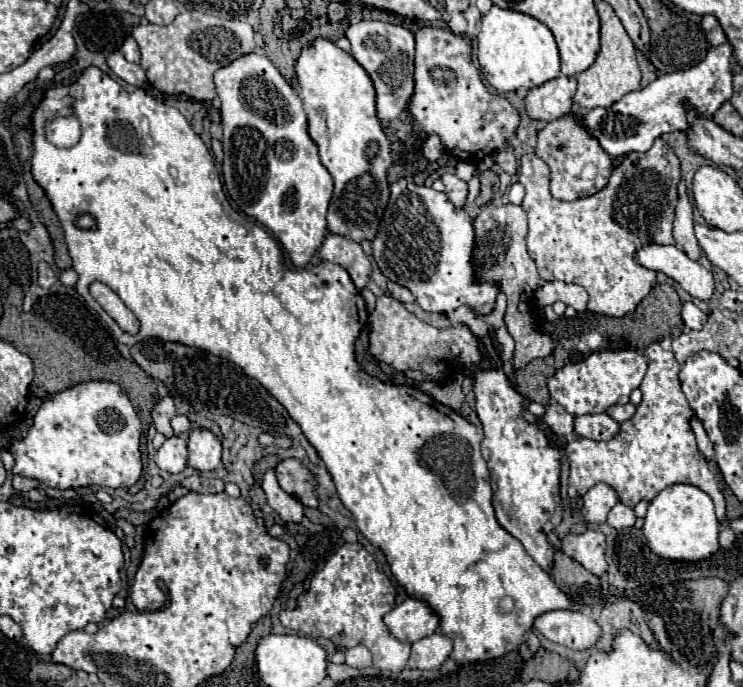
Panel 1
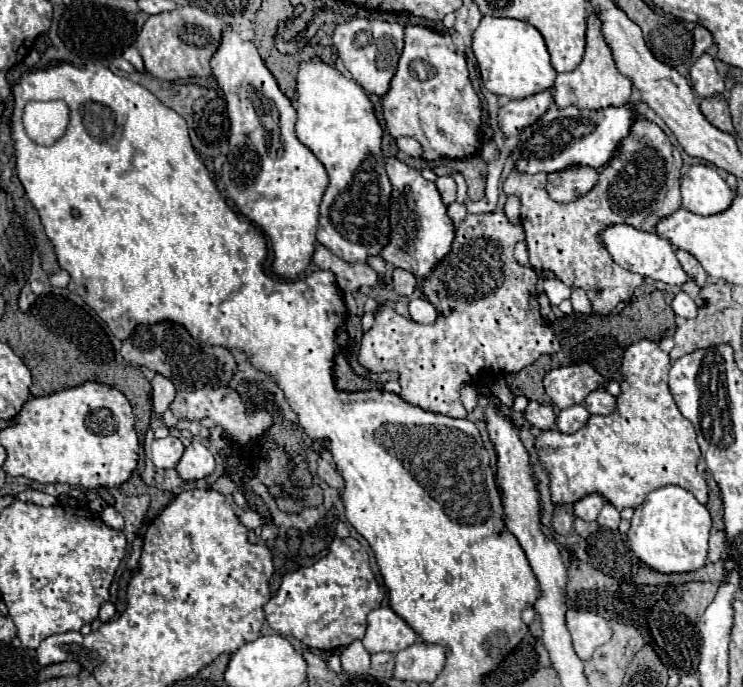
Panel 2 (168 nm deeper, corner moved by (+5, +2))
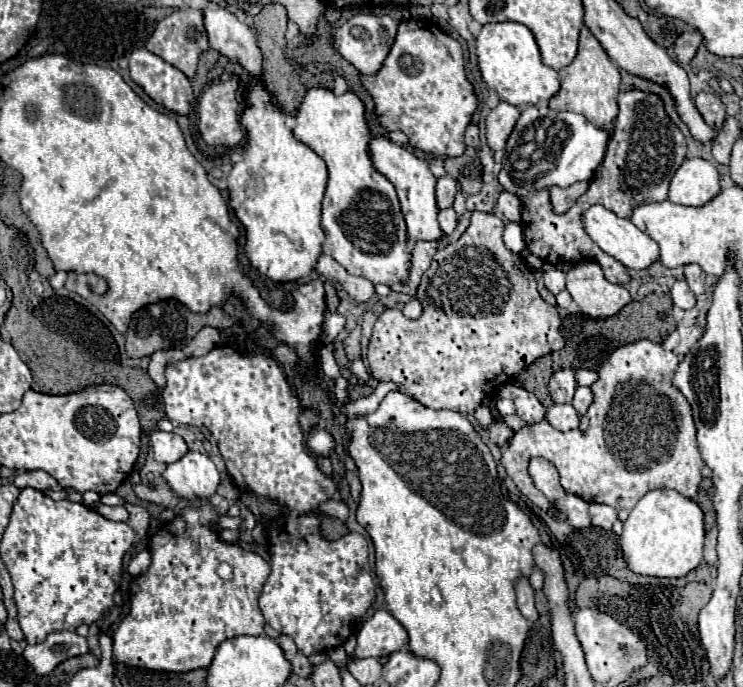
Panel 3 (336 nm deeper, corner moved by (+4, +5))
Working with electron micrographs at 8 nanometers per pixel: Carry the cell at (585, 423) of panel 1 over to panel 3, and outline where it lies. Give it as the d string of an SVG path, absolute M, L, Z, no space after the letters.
M552 404L546 412L546 420L560 432L574 430L580 422L576 410L570 404Z

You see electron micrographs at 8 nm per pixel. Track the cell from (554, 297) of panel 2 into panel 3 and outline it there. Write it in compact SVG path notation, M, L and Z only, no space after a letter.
M544 264L544 266L542 266L542 278L544 278L546 288L548 288L552 294L558 294L560 290L564 290L564 272L560 272L556 266Z

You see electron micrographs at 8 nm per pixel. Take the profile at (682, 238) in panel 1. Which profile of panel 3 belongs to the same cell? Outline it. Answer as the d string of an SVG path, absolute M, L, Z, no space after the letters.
M688 264L684 266L684 276L686 276L686 282L690 286L690 290L698 296L702 292L706 292L706 272L698 266L698 264Z

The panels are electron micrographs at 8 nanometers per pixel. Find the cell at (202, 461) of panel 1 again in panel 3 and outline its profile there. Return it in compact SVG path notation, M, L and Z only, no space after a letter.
M188 452L178 462L168 464L162 478L172 494L184 500L208 500L220 484L220 474L214 462L200 452Z

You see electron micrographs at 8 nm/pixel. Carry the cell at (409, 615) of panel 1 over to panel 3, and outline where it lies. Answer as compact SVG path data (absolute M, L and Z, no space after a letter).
M376 610L364 622L352 656L354 658L388 656L400 650L406 642L408 642L408 634L404 626L388 610Z

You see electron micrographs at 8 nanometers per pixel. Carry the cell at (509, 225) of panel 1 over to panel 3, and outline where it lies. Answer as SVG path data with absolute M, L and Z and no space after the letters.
M472 212L472 222L468 226L468 230L462 234L462 238L458 242L452 242L452 244L446 244L442 248L438 248L438 252L434 254L432 258L432 264L430 268L426 270L426 280L432 280L432 290L426 288L426 302L422 304L422 316L418 320L408 320L404 318L404 314L394 308L394 310L384 310L376 324L374 324L374 332L370 336L370 346L368 346L368 364L370 364L370 374L376 378L376 380L382 380L382 382L396 382L400 386L402 392L414 396L418 402L422 402L424 406L428 408L448 408L448 410L456 410L456 412L464 412L464 414L472 414L482 398L490 392L490 382L500 382L500 376L514 376L518 374L522 368L530 366L534 360L554 352L554 350L560 350L564 346L564 338L560 334L560 316L556 312L554 306L550 306L548 302L542 300L542 296L538 294L538 288L536 288L536 278L534 278L534 272L532 268L528 268L528 264L524 262L522 256L518 254L512 254L504 242L502 242L502 232L504 232L504 222L496 216L496 214L484 214L484 212Z

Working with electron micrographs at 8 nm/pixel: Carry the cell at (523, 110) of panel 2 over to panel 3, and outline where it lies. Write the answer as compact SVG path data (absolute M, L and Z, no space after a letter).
M500 102L488 116L486 116L486 140L492 152L498 152L506 146L506 138L518 120L520 110L508 102Z

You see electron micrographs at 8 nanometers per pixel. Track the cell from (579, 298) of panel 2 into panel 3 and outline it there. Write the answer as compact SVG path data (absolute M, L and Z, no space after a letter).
M580 262L580 266L566 272L566 288L590 318L614 316L620 308L632 302L630 292L620 284L608 282L596 262Z

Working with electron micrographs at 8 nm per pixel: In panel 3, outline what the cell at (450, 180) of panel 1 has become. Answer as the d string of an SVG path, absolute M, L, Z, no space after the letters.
M450 176L438 178L438 184L436 184L436 204L438 204L438 208L440 210L450 208L454 204L456 192L458 192L458 186L456 186L454 178L450 178Z

